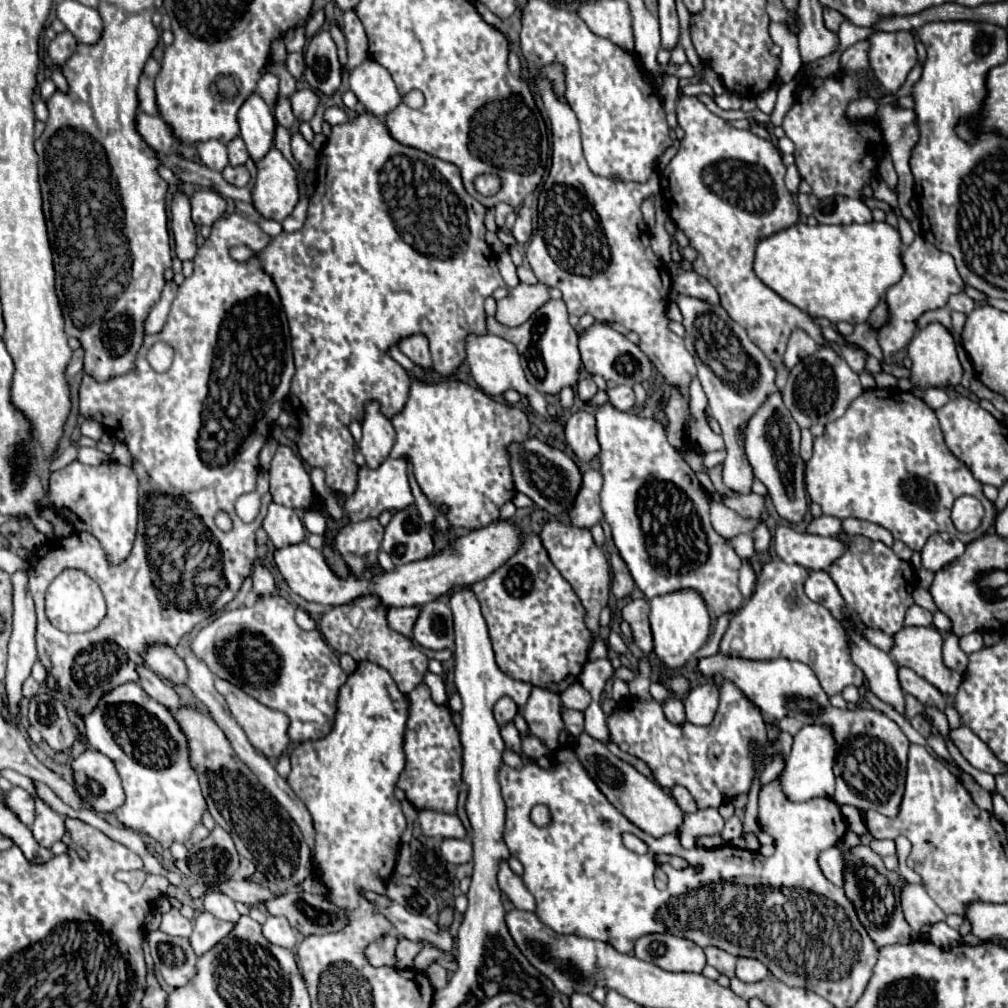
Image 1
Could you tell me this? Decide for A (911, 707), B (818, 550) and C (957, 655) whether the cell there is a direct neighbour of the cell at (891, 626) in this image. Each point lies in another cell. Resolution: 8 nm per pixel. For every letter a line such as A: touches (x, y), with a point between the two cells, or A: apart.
A: apart
B: touches (841, 554)
C: apart

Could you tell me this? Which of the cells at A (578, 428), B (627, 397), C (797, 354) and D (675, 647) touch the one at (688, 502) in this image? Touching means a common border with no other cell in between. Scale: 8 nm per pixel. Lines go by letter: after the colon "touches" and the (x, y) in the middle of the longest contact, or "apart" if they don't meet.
A: touches (596, 433)
B: touches (619, 409)
C: apart
D: touches (693, 589)

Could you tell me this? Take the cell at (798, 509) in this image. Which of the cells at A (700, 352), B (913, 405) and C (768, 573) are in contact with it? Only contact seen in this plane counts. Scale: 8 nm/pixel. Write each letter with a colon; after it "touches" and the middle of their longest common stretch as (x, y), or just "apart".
A: touches (748, 459)
B: touches (804, 482)
C: apart

